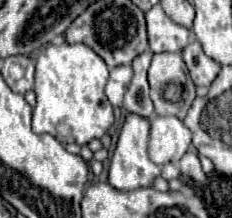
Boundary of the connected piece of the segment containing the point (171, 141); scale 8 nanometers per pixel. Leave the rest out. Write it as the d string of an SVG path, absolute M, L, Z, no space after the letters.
M154 116L150 120L148 156L154 164L178 164L192 144L192 132L176 116Z

